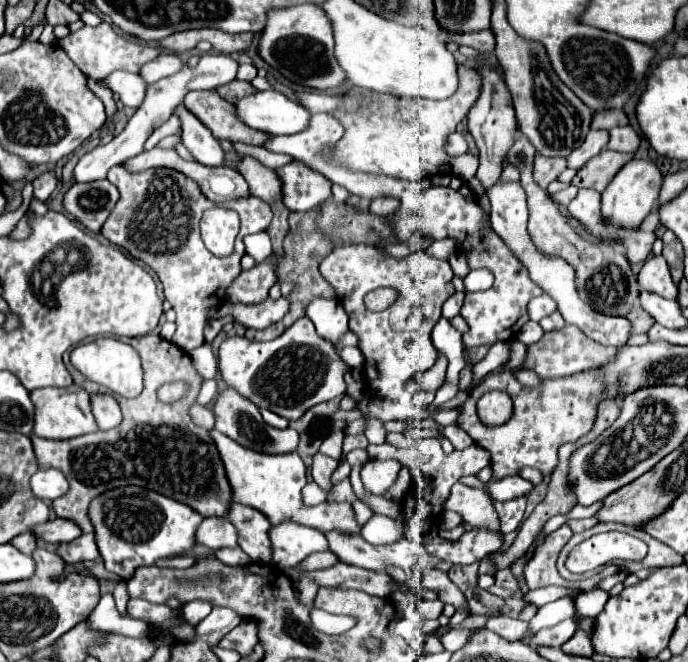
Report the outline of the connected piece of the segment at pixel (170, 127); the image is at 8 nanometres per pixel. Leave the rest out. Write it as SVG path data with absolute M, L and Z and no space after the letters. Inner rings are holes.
M173 115L167 123L163 123L161 127L157 127L155 131L153 131L153 135L163 135L163 137L169 137L169 135L175 135L175 133L179 133L181 129L181 119L177 117L177 115Z

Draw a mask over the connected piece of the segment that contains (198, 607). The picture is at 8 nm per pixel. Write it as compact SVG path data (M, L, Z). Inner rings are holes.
M189 601L183 605L183 615L191 625L197 625L209 611L213 609L213 605L209 605L207 601Z

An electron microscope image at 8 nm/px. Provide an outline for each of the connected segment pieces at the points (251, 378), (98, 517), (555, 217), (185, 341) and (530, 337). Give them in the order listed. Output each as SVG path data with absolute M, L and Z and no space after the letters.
M309 317L297 319L283 335L273 341L249 341L245 337L229 337L219 347L219 373L223 381L237 389L257 407L269 409L289 421L299 419L311 407L343 397L347 365L331 343L321 339Z
M119 487L99 495L89 507L89 517L95 525L97 547L105 561L105 569L131 579L141 565L155 565L157 559L169 559L191 553L195 547L195 533L201 525L201 515L185 503L157 495L143 487Z
M525 135L517 137L515 145L507 153L507 161L521 169L521 185L527 193L527 205L529 205L529 235L535 243L535 247L545 255L557 255L565 259L575 269L575 285L585 303L589 303L595 311L601 311L605 315L621 315L625 317L633 305L639 301L639 279L637 273L631 269L629 261L625 259L625 253L605 245L605 243L589 243L581 239L563 219L559 207L547 197L545 191L533 181L531 169L533 169L533 155L535 147L525 139Z
M123 165L111 167L107 179L119 187L121 199L109 215L109 219L105 221L101 233L111 243L127 249L135 259L145 261L157 273L165 287L165 297L173 305L173 311L177 315L177 331L171 343L189 353L205 343L203 331L209 321L211 309L225 301L227 287L241 273L241 257L245 253L243 237L249 233L265 231L271 225L273 211L267 203L261 203L261 199L257 197L236 199L227 203L229 209L239 213L241 231L237 239L237 251L233 253L233 257L219 259L207 251L199 235L201 215L213 203L201 193L199 185L193 179L189 179L181 171L165 167L129 173Z
M529 321L529 323L525 323L525 327L519 331L519 335L517 335L517 339L519 341L523 341L525 345L533 345L533 343L537 343L537 339L541 339L543 337L543 329L541 329L541 325L539 323L535 323L535 321Z

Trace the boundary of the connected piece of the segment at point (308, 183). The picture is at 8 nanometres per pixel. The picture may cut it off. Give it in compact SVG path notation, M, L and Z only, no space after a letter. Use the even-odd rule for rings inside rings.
M289 163L277 169L281 175L285 195L283 203L291 211L309 211L317 203L323 203L331 197L331 183L317 171L311 171L303 163Z

